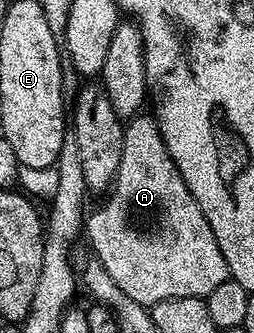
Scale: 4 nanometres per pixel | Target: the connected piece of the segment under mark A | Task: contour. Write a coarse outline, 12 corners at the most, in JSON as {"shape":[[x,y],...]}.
{"shape":[[153,117],[84,234],[149,308],[230,278]]}

